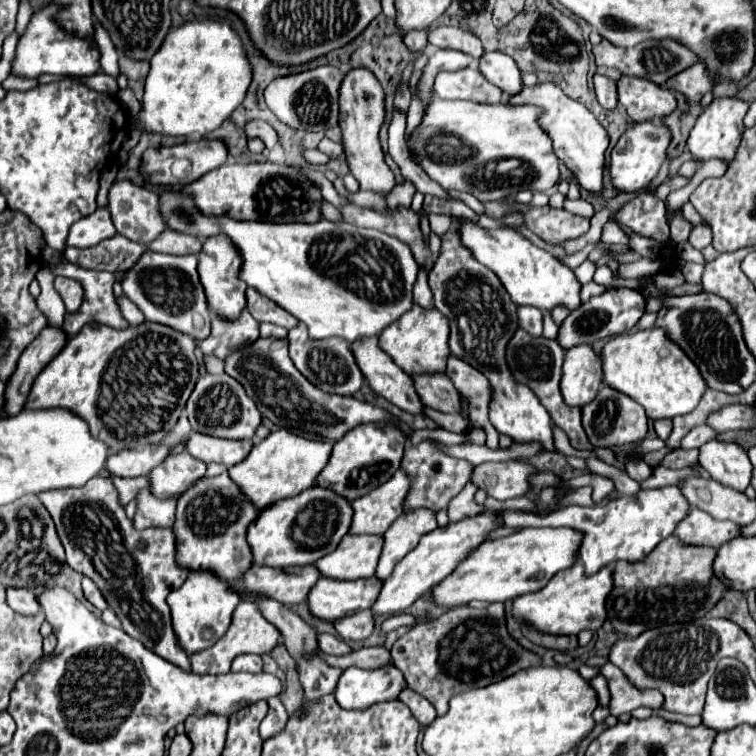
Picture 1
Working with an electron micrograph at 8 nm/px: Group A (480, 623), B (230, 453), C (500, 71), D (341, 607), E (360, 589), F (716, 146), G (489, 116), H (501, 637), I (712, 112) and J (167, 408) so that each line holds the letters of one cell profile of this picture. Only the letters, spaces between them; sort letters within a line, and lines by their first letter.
A H
B
C
D E
F I
G
J

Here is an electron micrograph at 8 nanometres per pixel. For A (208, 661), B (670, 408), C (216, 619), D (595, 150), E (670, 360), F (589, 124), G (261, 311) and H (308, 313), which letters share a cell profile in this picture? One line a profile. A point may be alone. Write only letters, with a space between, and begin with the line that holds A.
A
B E
C
D F
G
H

